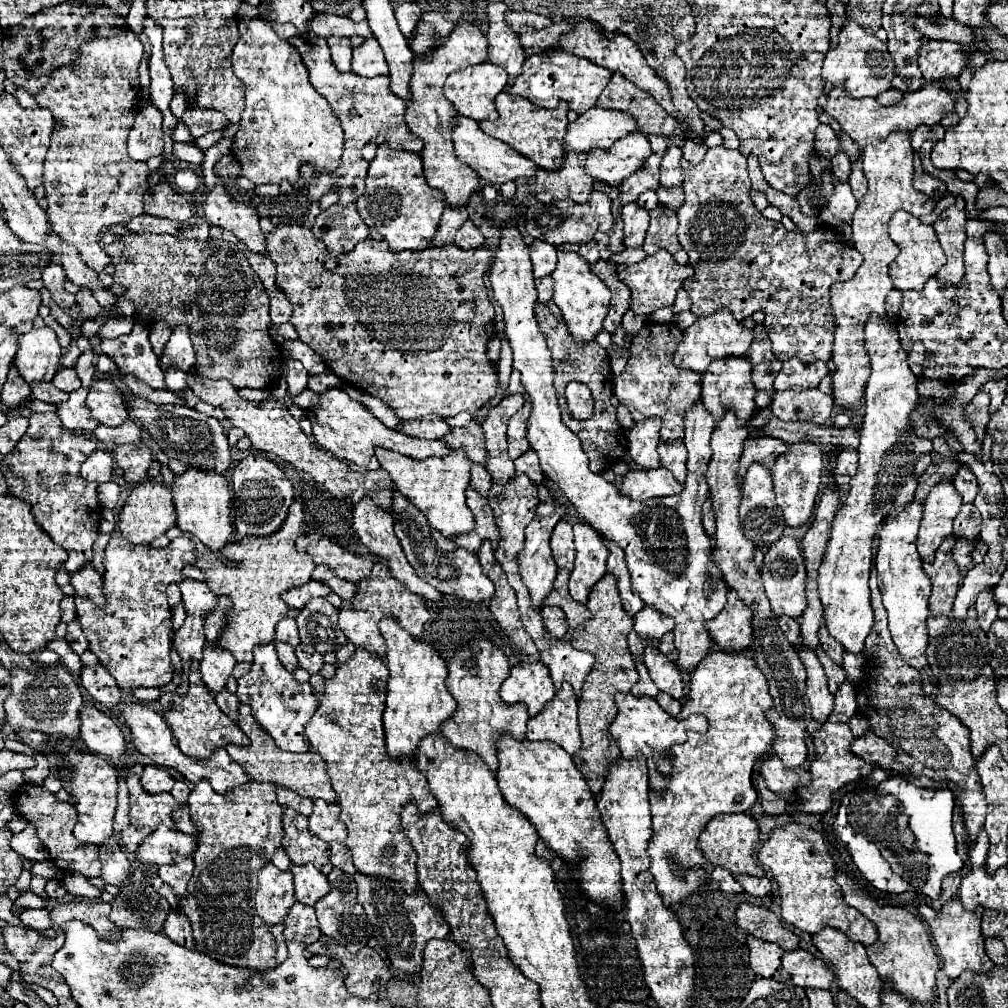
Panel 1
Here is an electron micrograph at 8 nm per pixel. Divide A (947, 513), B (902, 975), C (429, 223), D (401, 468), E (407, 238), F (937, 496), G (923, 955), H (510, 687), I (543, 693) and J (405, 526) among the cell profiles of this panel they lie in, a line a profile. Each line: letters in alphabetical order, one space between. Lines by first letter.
A F
B G
C E
D
H I
J

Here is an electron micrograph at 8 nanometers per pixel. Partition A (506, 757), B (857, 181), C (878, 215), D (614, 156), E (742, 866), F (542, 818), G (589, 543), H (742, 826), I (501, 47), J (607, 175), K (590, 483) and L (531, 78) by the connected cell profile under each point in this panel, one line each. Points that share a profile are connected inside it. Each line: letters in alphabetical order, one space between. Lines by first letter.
A F
B
C
D J
E H
G
I
K
L

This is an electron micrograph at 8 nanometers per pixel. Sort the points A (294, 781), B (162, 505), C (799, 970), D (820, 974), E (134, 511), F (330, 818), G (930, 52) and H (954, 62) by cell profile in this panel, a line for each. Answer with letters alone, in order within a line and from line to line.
A
B E
C D
F
G H

